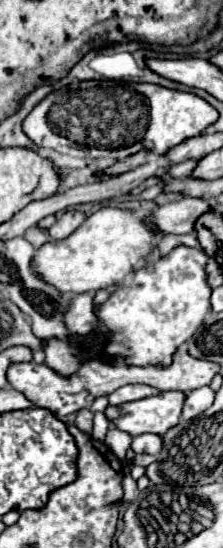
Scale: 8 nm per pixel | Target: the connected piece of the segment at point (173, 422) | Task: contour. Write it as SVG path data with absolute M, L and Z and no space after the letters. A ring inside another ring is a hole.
M162 391L158 395L130 401L116 407L106 407L104 415L120 431L136 437L142 433L164 435L168 429L176 427L182 415L182 405L186 393L182 391Z

